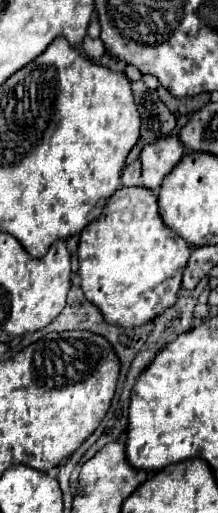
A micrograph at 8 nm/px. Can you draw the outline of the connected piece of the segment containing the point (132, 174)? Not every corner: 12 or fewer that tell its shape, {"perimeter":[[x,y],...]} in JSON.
{"perimeter":[[140,162],[122,172],[122,186],[140,186]]}

